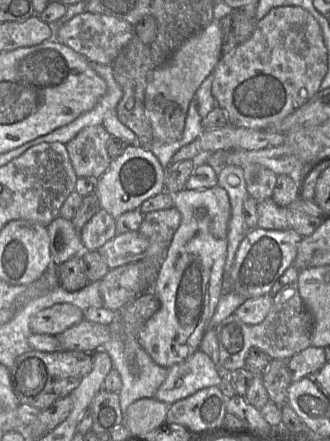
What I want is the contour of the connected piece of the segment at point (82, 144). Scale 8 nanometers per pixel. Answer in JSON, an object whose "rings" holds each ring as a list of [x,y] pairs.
{"rings":[[[102,125],[88,126],[65,144],[77,177],[99,179],[108,170],[112,161],[107,150],[110,137]]]}

